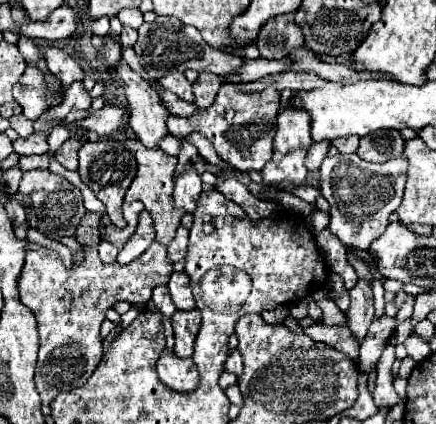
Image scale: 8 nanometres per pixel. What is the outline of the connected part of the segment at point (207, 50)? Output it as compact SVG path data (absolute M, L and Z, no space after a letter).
M157 17L153 23L143 23L139 27L139 39L135 43L135 53L139 57L141 67L147 71L149 81L159 81L169 71L187 71L193 69L197 73L209 71L209 73L235 73L239 65L243 65L243 57L229 55L217 49L211 49L203 39L199 29L193 25L185 25L175 17Z

